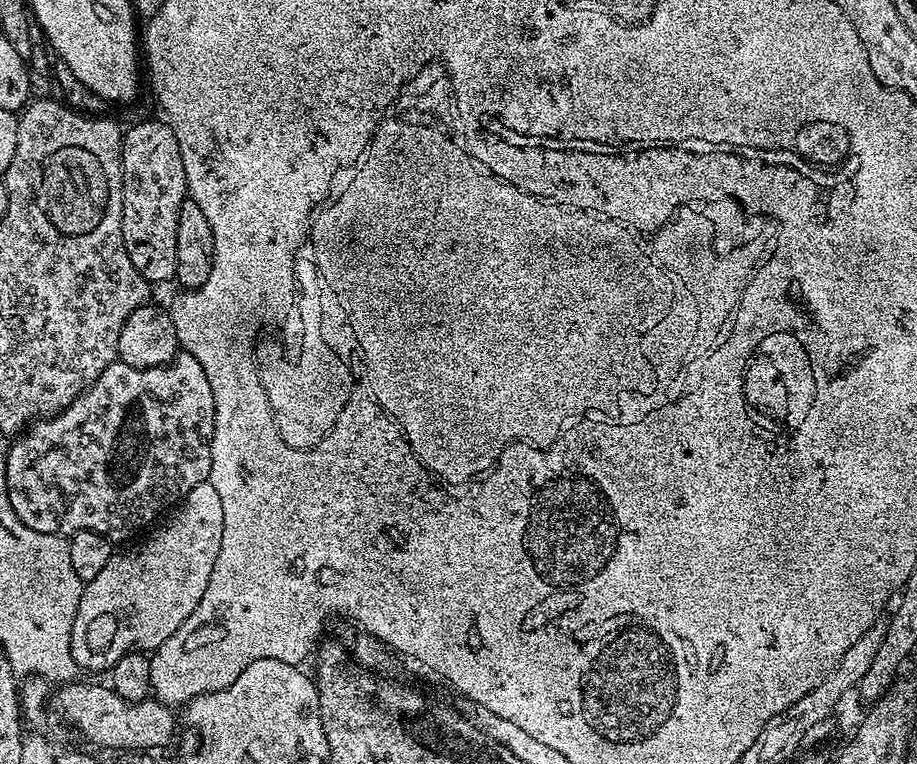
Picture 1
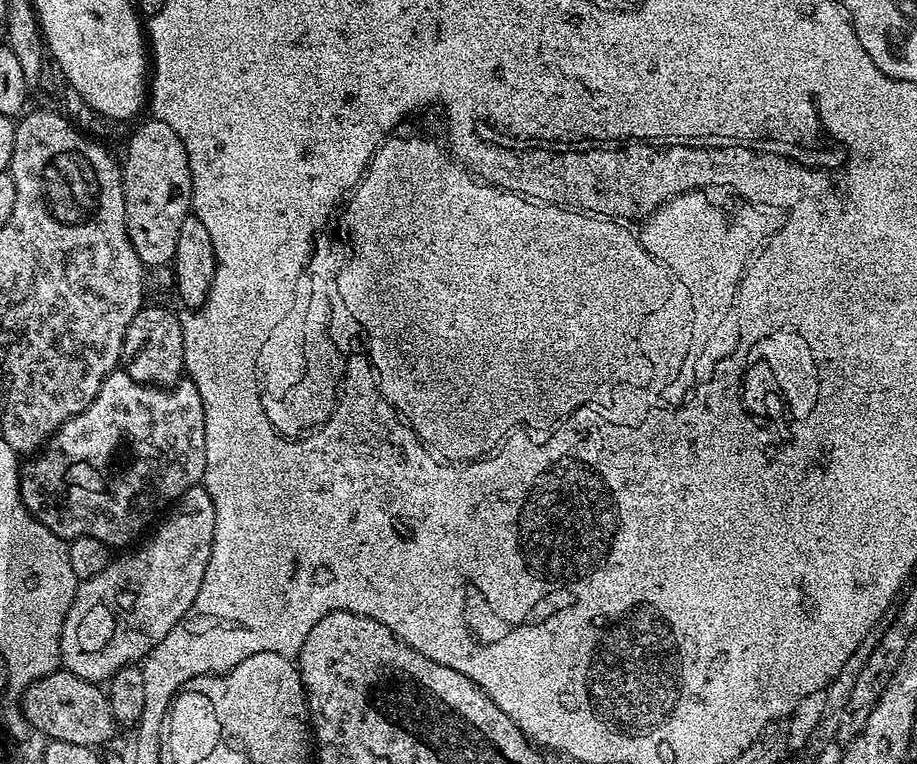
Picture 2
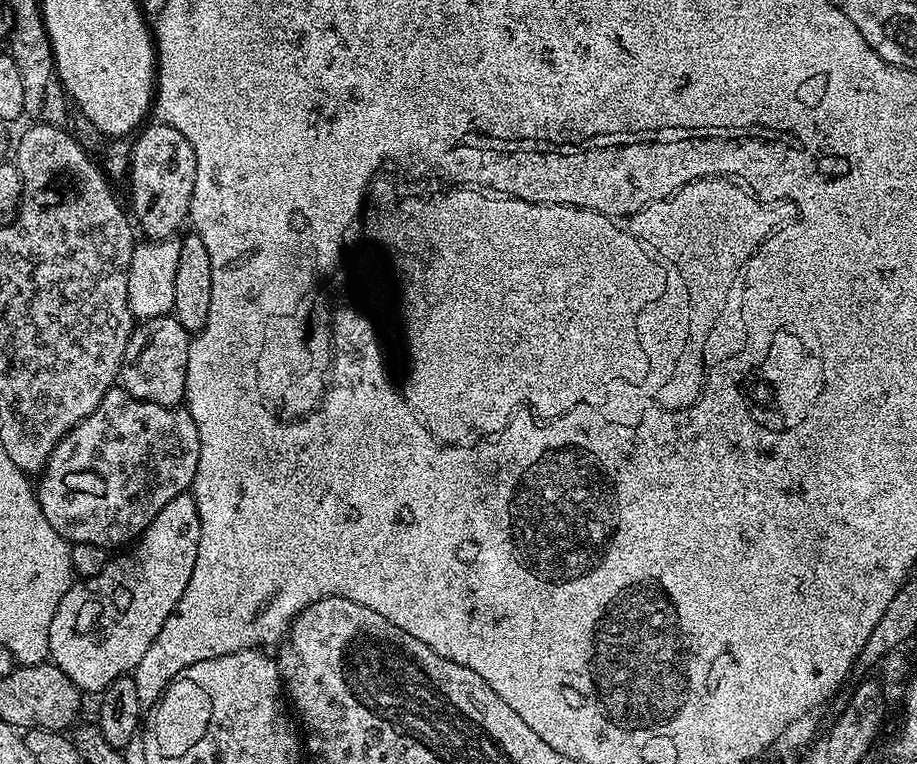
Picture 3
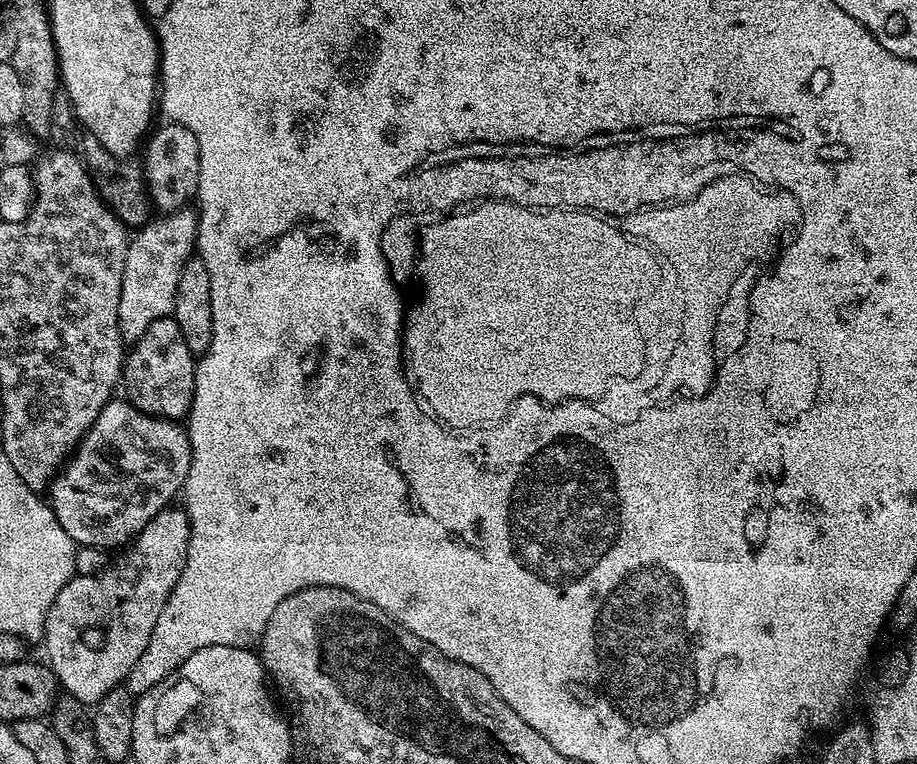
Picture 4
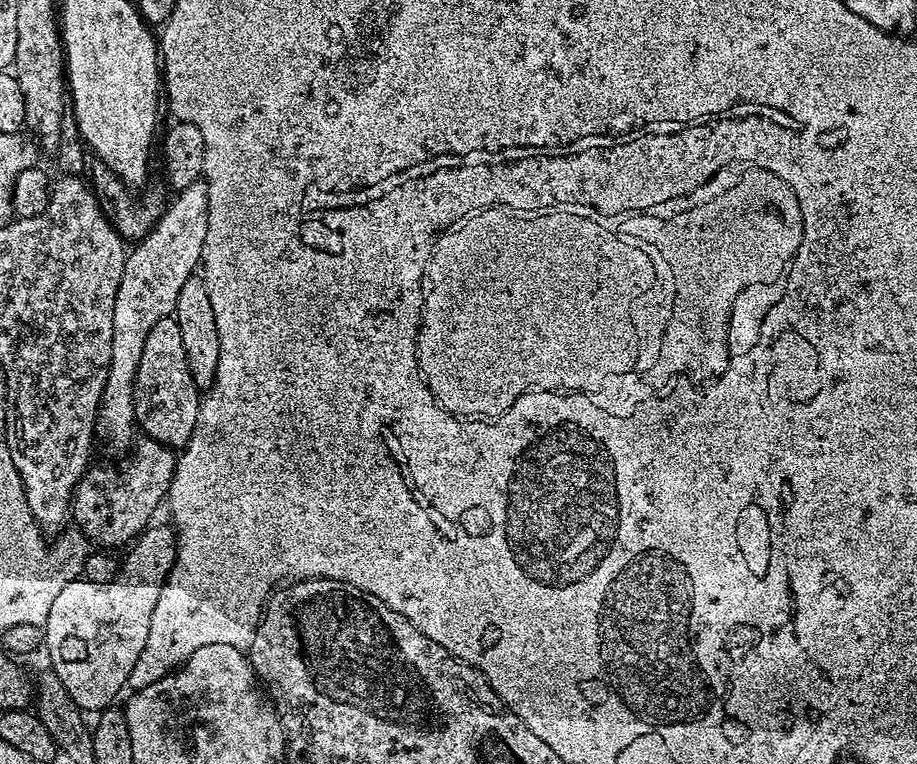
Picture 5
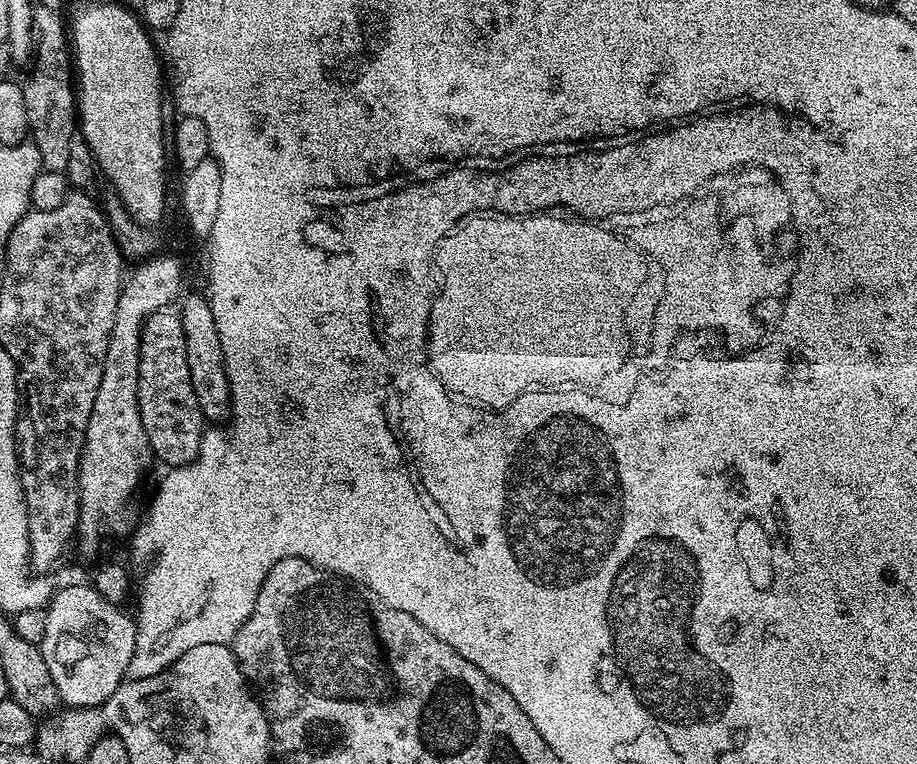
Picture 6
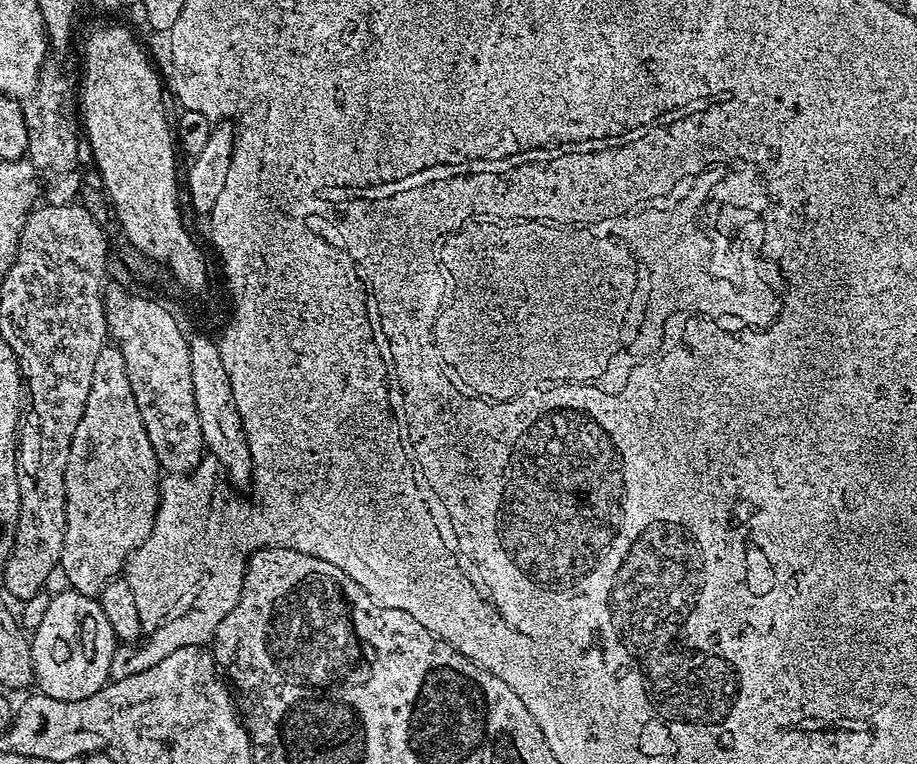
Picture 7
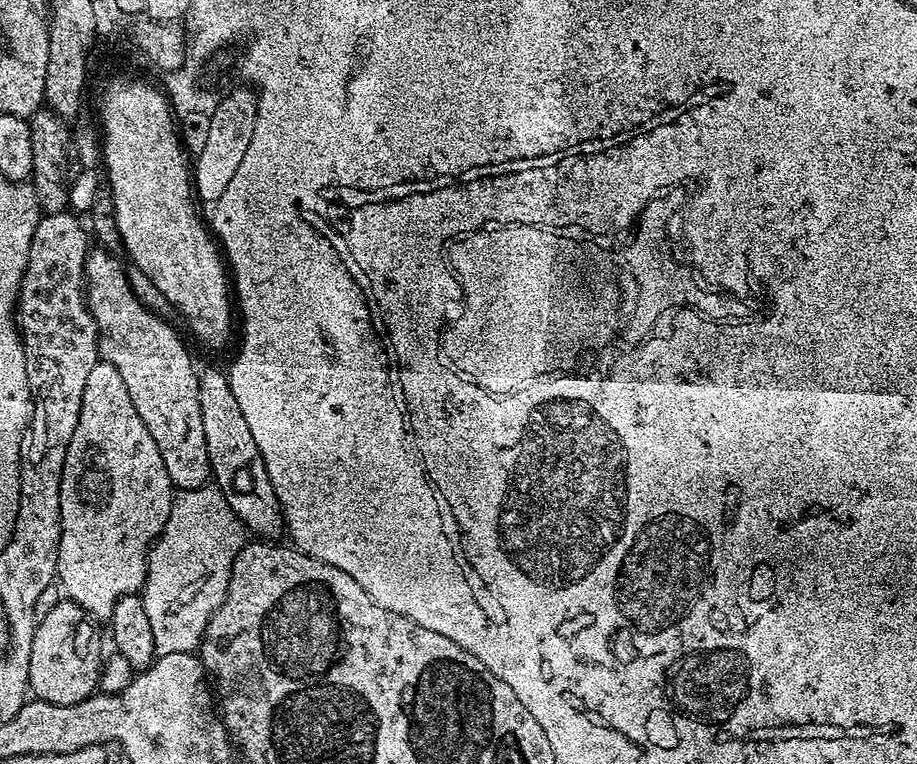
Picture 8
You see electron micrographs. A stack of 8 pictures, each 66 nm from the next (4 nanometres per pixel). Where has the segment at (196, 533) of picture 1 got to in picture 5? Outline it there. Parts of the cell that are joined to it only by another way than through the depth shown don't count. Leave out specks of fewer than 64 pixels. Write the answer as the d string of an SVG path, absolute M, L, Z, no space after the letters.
M149 526L140 533L138 539L127 549L128 557L122 560L118 571L111 580L106 583L90 582L83 578L74 578L66 586L62 586L62 591L58 593L58 598L54 598L54 606L50 606L50 614L48 620L42 626L44 630L43 647L48 648L48 660L50 663L50 671L54 673L62 682L62 686L66 686L66 690L70 690L70 698L74 698L74 702L85 713L99 713L101 710L109 707L113 703L112 700L120 691L125 691L130 674L134 670L134 662L138 662L138 654L142 654L142 646L146 646L146 634L150 626L150 618L154 614L154 606L158 606L158 594L162 594L162 585L168 581L170 570L176 561L176 533L171 527L156 528L157 526Z

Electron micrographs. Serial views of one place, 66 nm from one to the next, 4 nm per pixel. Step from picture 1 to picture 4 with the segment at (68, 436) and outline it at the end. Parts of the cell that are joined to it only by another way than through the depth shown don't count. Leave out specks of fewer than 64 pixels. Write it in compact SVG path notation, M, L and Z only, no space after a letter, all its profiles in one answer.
M113 398L98 414L98 418L94 422L94 426L80 440L80 445L76 447L76 451L68 457L63 468L56 474L56 479L50 485L50 493L52 492L52 500L50 499L50 507L52 513L58 518L58 522L62 526L62 530L66 530L66 534L70 534L73 545L82 548L102 548L105 550L113 550L112 548L123 549L136 539L141 530L143 530L154 517L169 507L173 503L172 500L181 495L184 483L186 482L186 474L190 474L190 462L192 461L192 447L190 446L190 438L188 437L187 427L183 423L175 420L160 420L156 416L147 416L142 410L138 410L133 404L128 403L124 398Z

